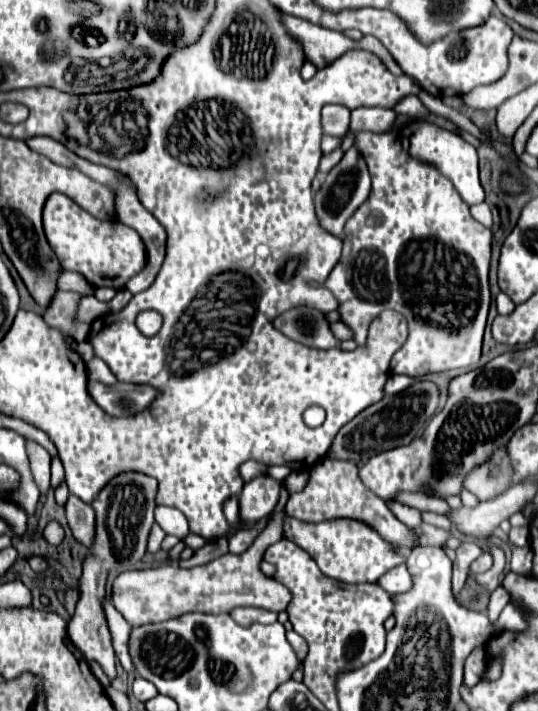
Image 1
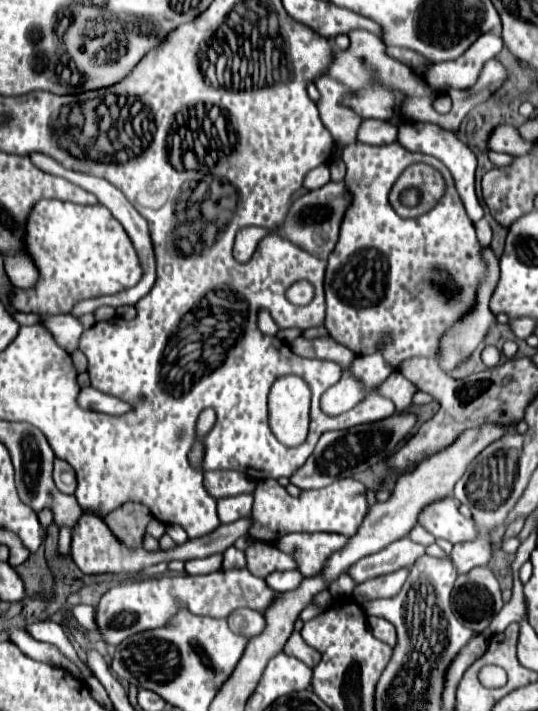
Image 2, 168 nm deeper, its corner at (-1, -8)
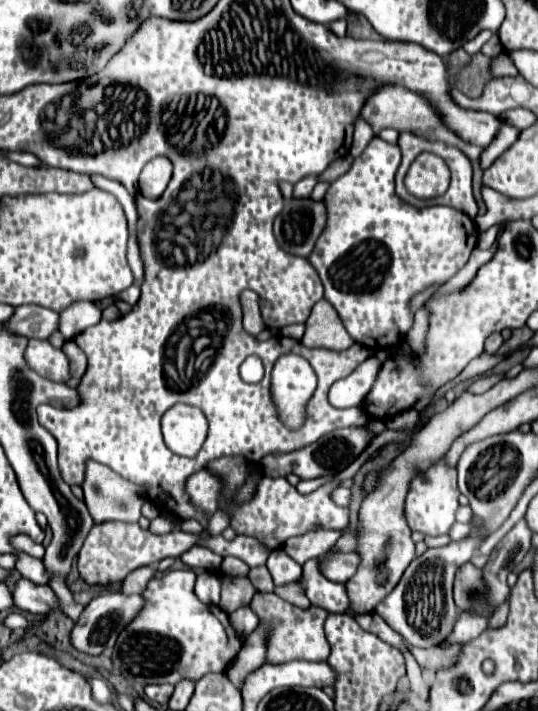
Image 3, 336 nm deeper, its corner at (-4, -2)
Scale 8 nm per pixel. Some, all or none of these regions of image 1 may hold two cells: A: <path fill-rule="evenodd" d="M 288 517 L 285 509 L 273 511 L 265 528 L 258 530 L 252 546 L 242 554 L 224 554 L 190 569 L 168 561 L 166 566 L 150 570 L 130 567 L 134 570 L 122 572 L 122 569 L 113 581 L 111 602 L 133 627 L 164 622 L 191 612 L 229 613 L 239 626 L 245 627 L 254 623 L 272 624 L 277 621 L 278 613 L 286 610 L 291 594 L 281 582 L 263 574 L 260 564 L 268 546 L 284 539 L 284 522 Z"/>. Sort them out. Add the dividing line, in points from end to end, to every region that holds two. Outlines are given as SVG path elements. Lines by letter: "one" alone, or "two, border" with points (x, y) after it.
A: two, border (229, 613), (238, 606), (263, 607), (277, 613)

